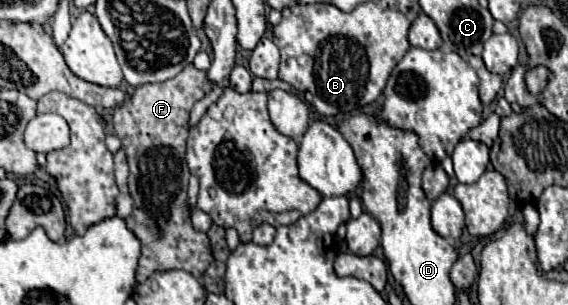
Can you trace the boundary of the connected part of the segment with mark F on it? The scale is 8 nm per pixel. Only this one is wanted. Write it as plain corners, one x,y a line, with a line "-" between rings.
188,64
184,72
166,82
138,86
134,94
114,110
114,130
128,154
128,188
134,200
134,210
124,222
142,244
136,270
138,284
154,272
176,268
186,270
200,280
212,262
210,240
206,234
192,228
190,206
186,200
190,180
186,164
188,116
194,102
204,98
210,88
212,86
206,82
206,74
194,64

